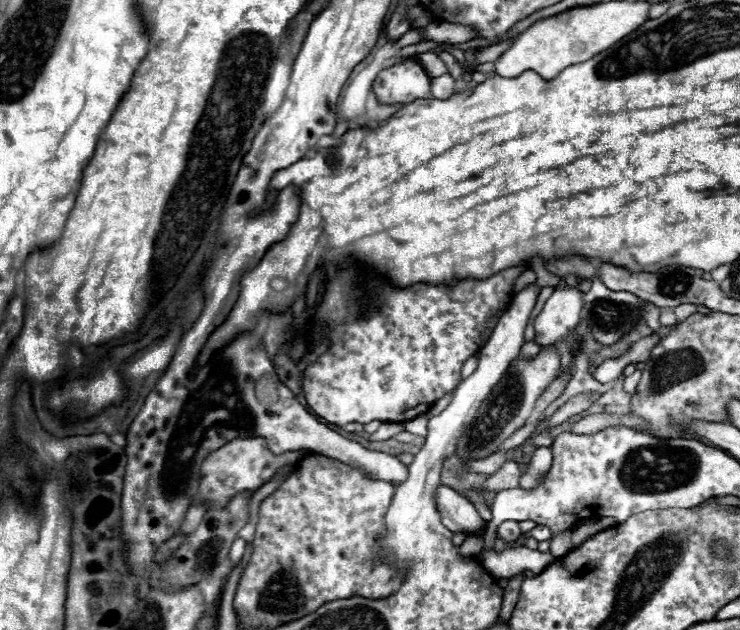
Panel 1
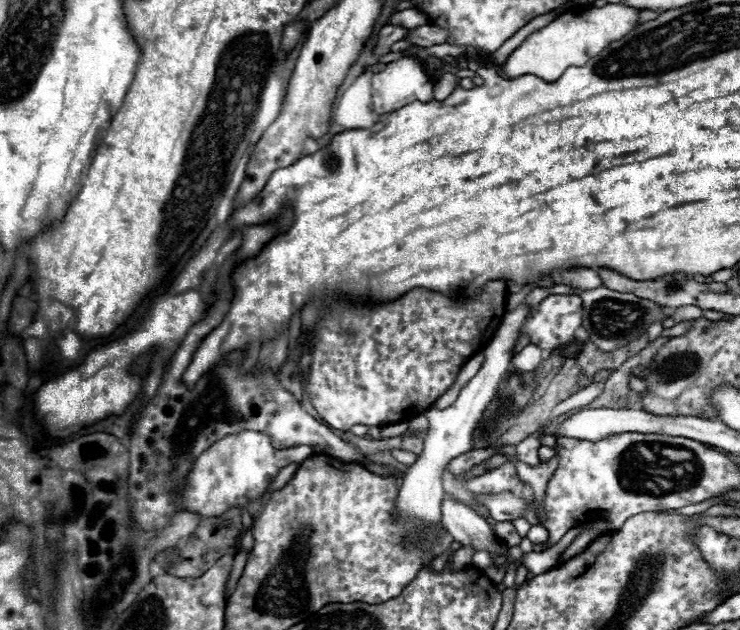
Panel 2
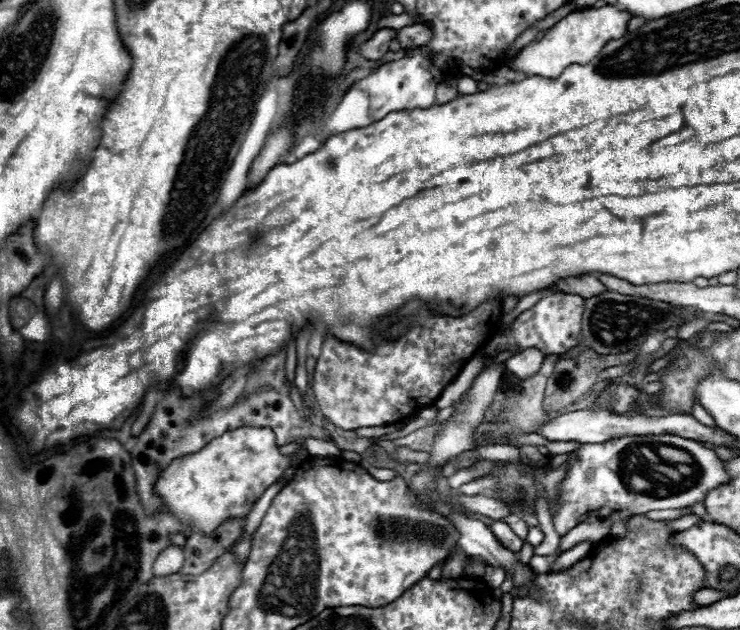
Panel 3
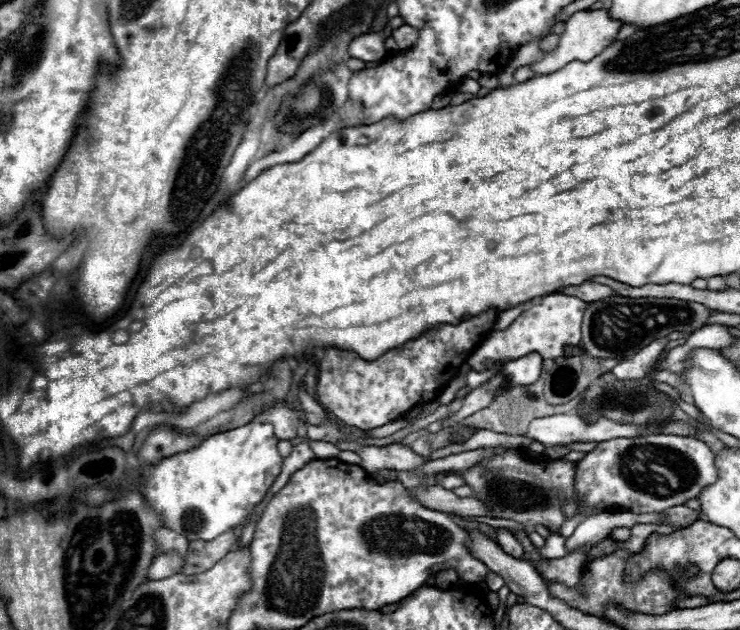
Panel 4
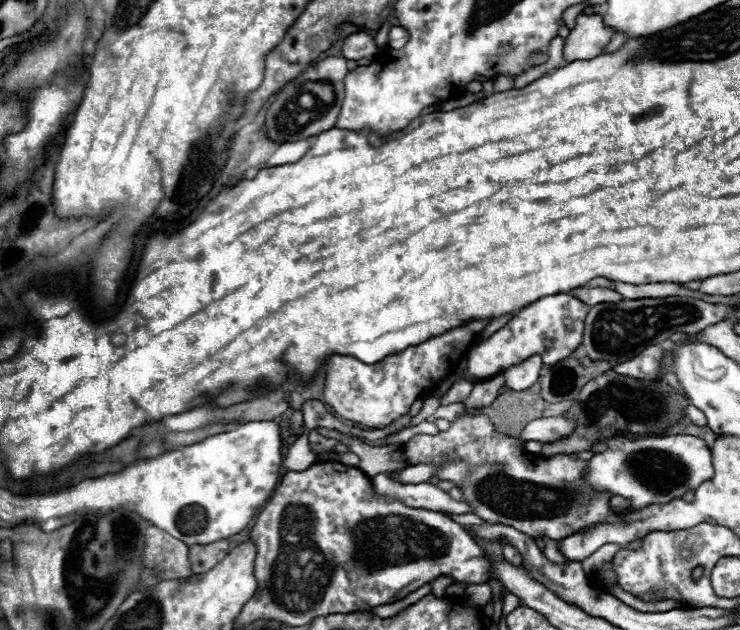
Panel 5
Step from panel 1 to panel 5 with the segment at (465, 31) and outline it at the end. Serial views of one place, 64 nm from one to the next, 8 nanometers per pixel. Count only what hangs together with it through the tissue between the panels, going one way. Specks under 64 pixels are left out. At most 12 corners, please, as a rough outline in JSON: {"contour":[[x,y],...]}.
{"contour":[[400,26],[390,28],[390,48],[402,48],[408,32]]}

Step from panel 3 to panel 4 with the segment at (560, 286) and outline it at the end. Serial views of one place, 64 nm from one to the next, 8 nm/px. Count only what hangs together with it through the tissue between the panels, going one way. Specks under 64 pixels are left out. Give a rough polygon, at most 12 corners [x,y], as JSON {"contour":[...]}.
{"contour":[[584,282],[580,286],[568,286],[560,292],[578,296],[588,304],[614,296],[612,288],[604,284]]}

